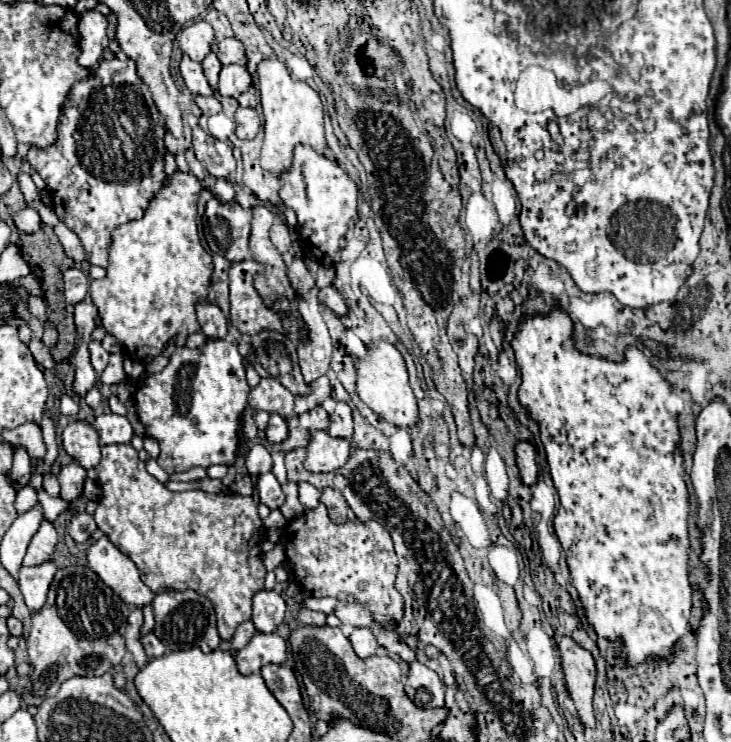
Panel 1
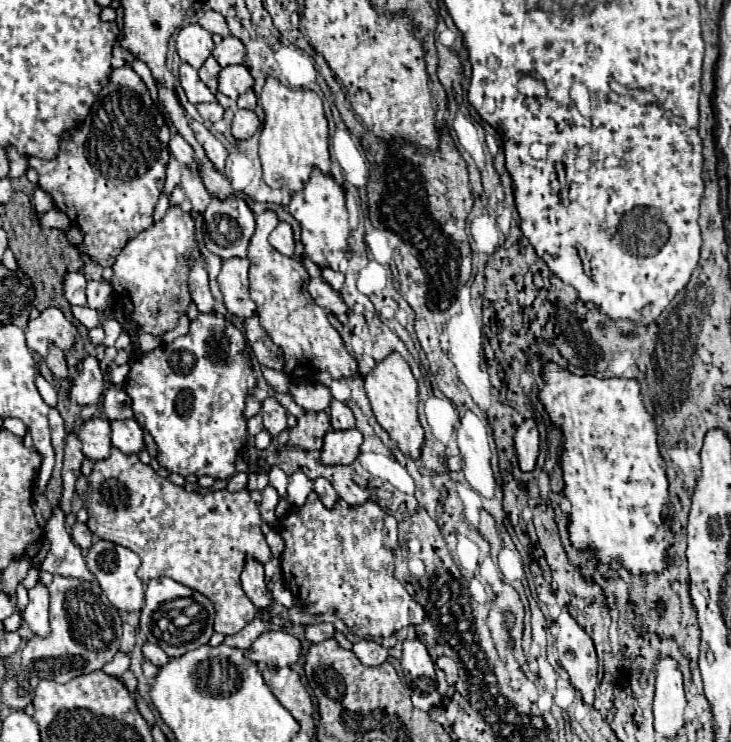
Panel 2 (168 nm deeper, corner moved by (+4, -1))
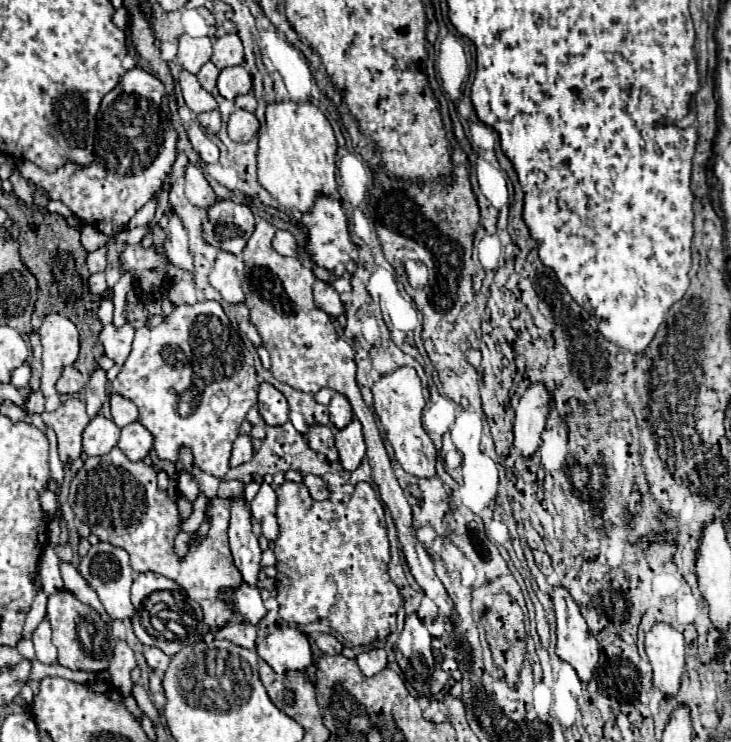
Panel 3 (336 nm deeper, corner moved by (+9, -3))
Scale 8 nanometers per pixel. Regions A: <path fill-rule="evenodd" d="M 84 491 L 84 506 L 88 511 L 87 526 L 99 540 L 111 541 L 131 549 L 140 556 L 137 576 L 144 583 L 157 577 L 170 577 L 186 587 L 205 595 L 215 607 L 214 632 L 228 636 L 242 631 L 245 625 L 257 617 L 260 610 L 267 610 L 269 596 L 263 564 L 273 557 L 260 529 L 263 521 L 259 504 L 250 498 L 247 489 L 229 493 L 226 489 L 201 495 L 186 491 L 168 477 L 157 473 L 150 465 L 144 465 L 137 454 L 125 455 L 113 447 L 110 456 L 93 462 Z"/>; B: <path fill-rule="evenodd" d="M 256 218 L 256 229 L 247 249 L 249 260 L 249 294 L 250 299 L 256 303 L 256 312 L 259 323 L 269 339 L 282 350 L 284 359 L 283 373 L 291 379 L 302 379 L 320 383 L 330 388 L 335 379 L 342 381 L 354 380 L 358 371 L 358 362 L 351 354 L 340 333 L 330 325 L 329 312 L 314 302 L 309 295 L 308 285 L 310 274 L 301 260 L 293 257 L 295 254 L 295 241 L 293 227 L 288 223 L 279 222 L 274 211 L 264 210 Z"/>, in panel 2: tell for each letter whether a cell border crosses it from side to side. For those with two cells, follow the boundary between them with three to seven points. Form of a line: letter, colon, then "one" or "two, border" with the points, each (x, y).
A: two, border (263, 563), (249, 555), (245, 559), (240, 573), (241, 589), (258, 611)
B: two, border (279, 222), (268, 235), (268, 241), (278, 251), (292, 256)

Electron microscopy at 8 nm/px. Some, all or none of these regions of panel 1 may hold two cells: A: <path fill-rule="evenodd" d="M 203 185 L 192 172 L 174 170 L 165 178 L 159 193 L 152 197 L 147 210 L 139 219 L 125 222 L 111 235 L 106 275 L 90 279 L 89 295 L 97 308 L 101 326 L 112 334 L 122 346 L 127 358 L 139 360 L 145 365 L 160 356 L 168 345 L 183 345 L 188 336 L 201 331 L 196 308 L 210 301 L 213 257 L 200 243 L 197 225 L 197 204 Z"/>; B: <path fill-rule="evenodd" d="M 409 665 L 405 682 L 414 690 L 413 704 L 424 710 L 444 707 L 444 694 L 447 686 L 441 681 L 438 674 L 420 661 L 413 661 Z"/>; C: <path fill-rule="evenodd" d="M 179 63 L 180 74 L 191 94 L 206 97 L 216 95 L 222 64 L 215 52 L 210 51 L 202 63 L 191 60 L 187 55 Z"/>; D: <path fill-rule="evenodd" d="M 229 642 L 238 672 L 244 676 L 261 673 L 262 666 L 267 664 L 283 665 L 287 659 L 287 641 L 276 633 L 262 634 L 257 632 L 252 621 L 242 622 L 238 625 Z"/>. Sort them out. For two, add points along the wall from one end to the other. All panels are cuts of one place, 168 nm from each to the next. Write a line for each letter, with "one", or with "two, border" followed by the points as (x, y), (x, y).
A: one
B: one
C: two, border (202, 63), (201, 67), (207, 83), (215, 92)
D: two, border (257, 632), (242, 647), (233, 652)

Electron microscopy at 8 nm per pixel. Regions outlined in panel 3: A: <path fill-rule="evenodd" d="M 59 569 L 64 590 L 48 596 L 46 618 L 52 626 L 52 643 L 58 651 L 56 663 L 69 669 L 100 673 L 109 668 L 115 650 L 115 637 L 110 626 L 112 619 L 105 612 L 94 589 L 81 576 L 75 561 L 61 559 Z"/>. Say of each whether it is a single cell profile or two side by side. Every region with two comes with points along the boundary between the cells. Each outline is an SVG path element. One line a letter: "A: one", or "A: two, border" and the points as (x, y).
A: two, border (64, 590), (70, 590), (83, 602), (90, 604), (109, 626)

